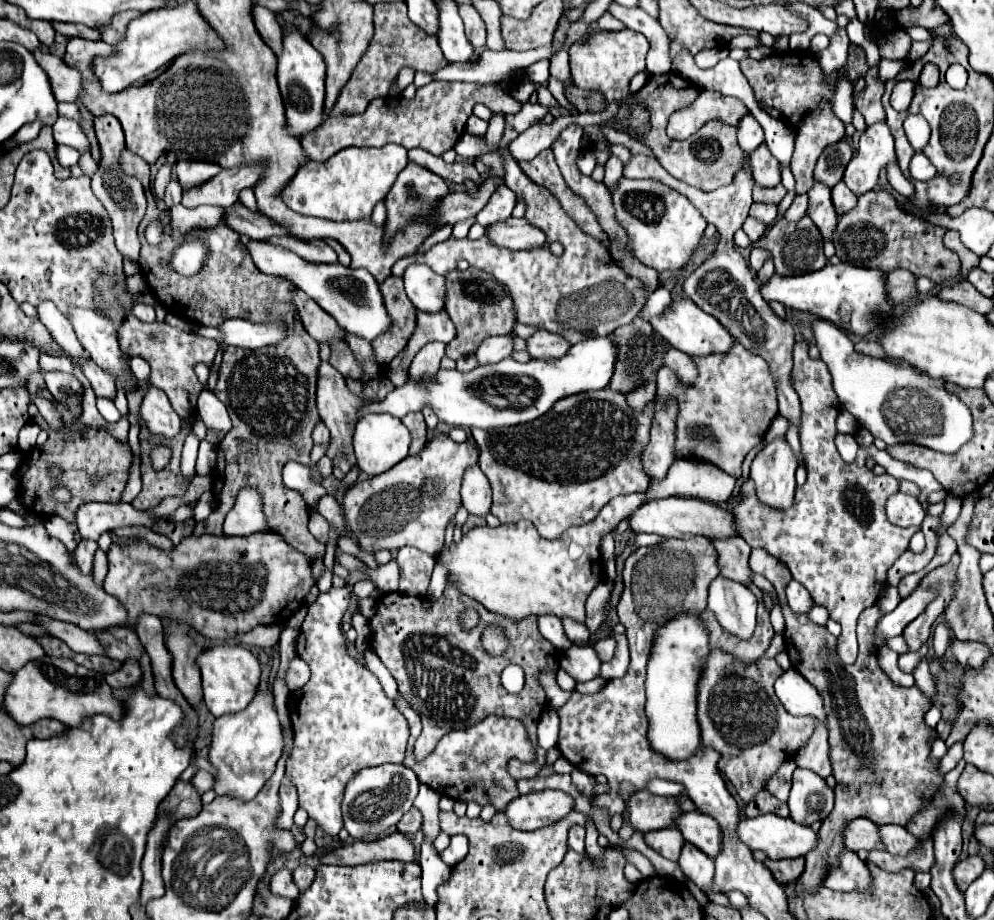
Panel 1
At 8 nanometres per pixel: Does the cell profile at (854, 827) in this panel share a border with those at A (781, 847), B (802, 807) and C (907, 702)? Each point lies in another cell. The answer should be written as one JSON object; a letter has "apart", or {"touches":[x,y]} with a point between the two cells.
{"A":"apart","B":"apart","C":{"touches":[851,821]}}

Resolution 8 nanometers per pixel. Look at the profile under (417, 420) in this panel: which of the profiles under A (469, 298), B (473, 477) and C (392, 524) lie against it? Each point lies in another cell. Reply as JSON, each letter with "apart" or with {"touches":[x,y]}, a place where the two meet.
{"A":"apart","B":"apart","C":{"touches":[421,447]}}

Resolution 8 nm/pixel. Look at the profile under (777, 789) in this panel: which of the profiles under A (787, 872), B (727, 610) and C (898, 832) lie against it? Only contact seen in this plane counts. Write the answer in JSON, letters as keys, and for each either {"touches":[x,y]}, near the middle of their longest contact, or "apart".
{"A":"apart","B":"apart","C":"apart"}

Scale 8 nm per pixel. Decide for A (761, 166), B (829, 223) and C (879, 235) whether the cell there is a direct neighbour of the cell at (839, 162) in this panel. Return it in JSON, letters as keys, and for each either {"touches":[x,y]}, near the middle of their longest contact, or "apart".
{"A":"apart","B":{"touches":[823,183]},"C":"apart"}

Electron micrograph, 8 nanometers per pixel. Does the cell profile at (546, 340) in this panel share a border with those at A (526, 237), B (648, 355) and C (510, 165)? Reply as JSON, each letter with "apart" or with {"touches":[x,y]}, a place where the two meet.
{"A":"apart","B":"apart","C":{"touches":[556,333]}}

